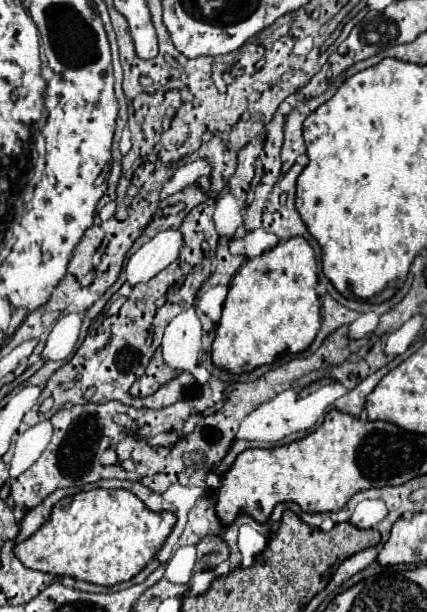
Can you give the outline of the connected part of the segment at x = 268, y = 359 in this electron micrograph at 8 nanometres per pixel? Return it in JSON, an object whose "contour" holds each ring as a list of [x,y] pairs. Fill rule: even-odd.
{"contour":[[[290,238],[262,256],[248,258],[230,282],[224,312],[212,344],[212,362],[234,374],[272,364],[280,352],[306,350],[320,330],[314,250],[306,238]]]}

